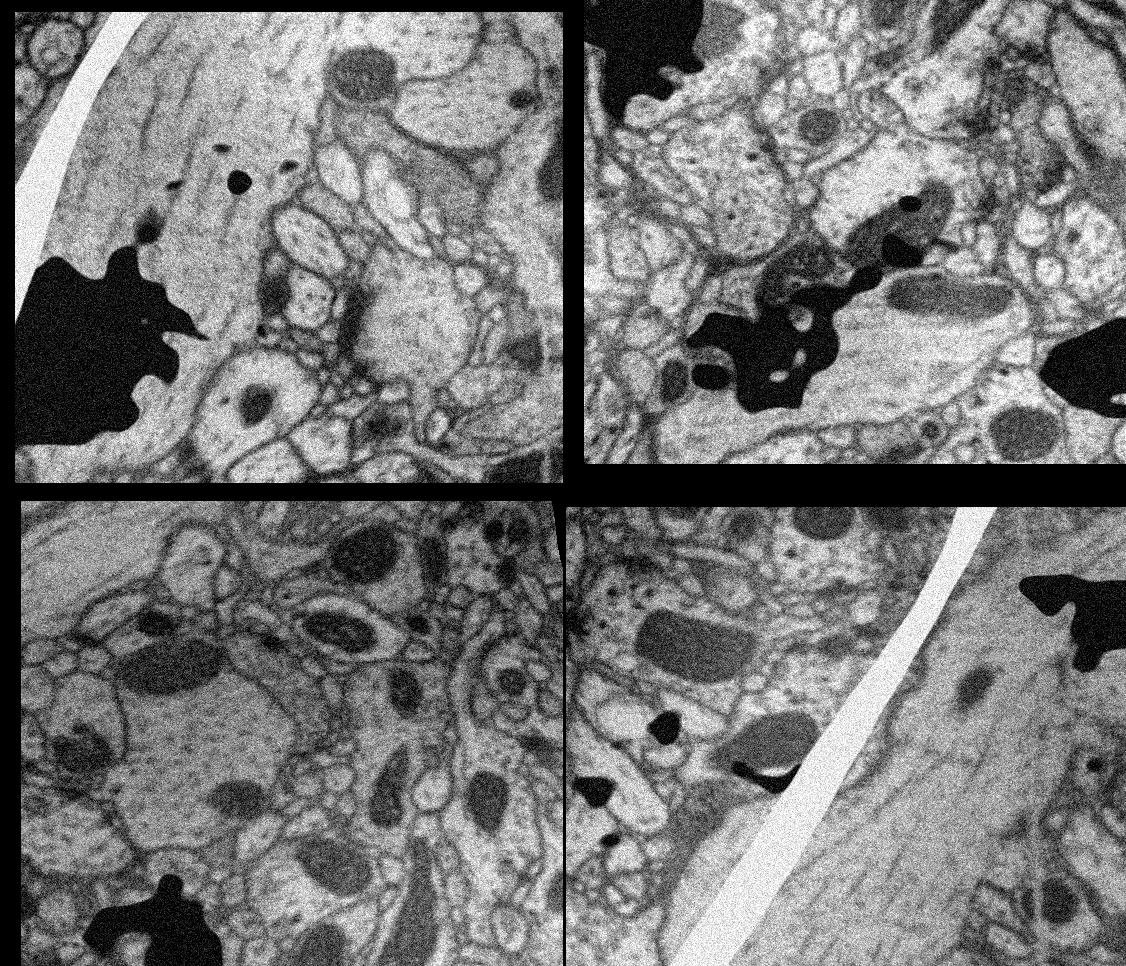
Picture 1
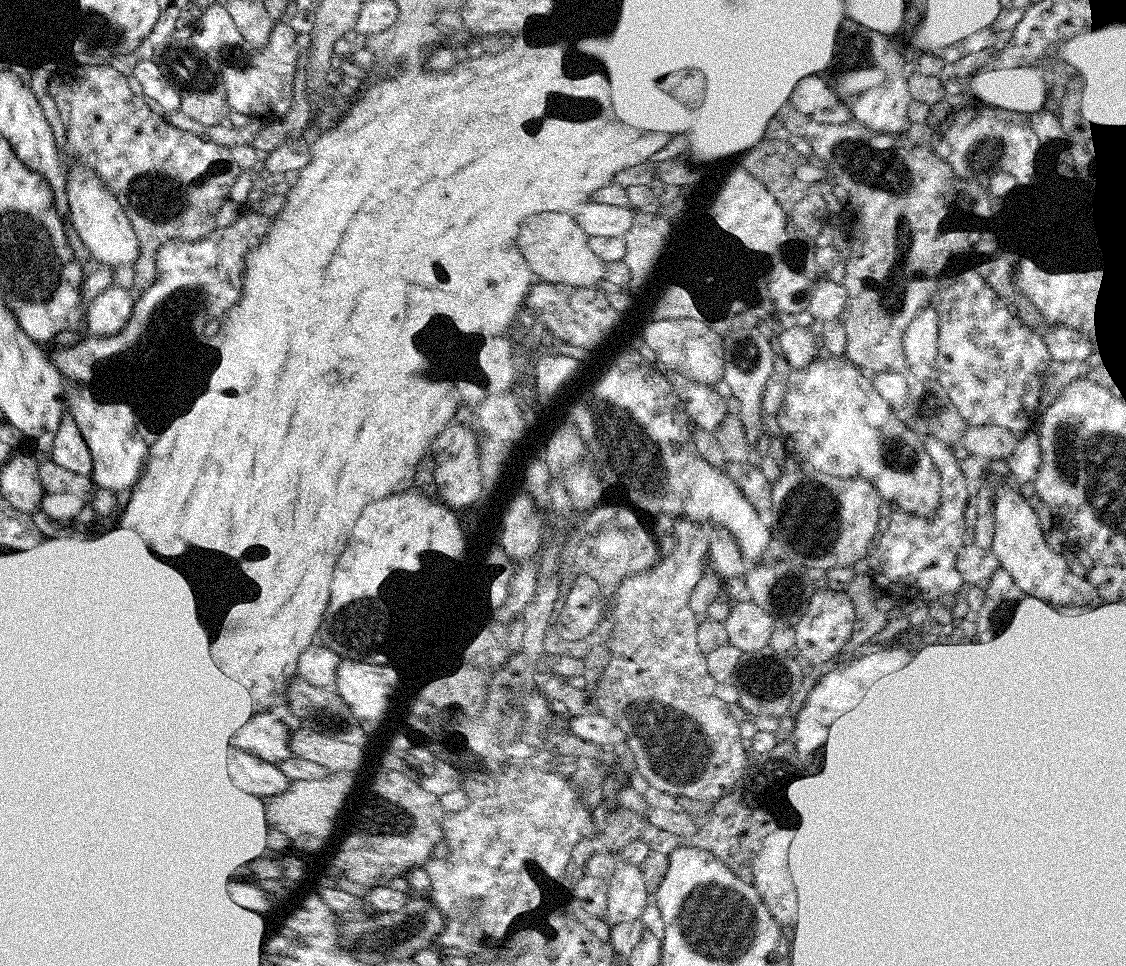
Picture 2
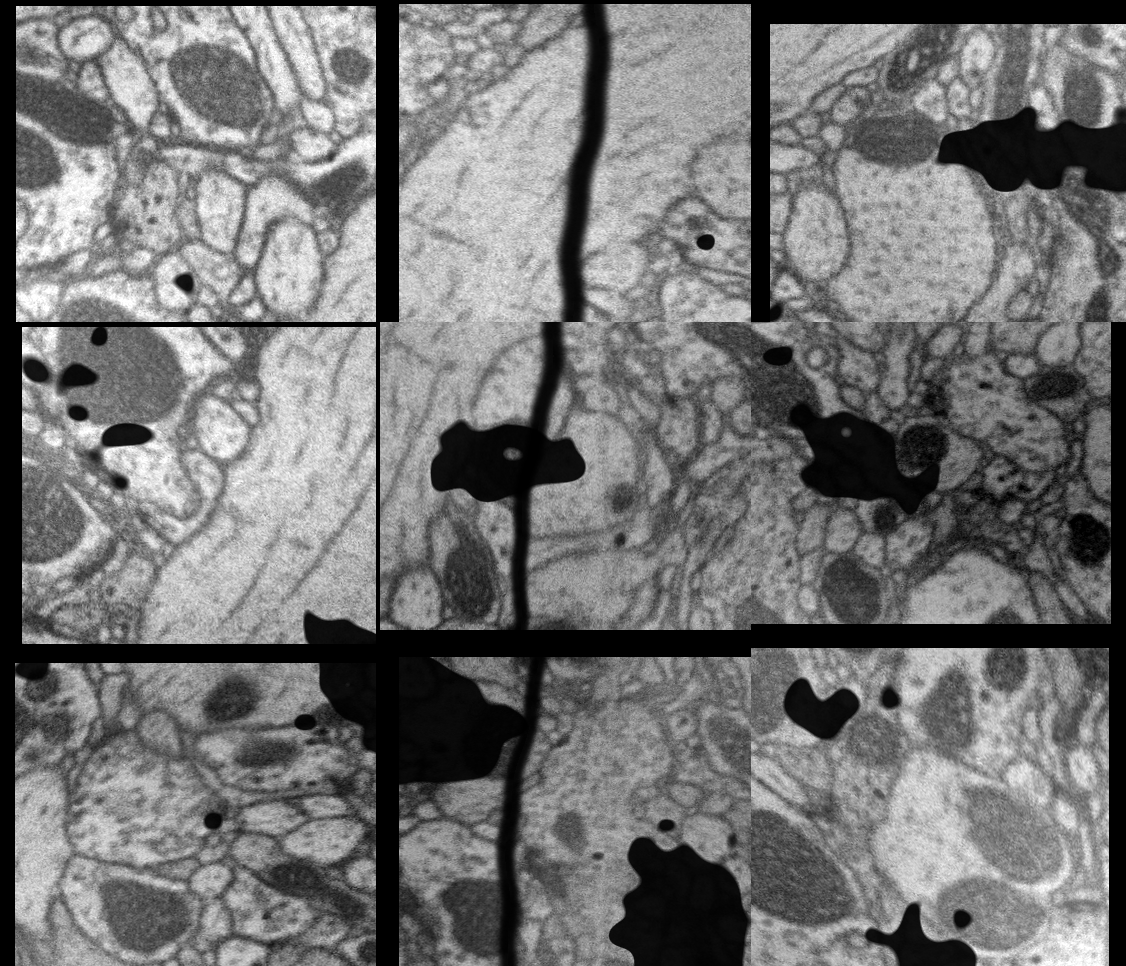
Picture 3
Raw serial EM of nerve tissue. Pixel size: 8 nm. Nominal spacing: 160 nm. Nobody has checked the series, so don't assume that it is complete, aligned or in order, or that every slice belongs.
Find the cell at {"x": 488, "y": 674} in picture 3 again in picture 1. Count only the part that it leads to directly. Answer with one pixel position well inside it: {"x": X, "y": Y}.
{"x": 333, "y": 212}

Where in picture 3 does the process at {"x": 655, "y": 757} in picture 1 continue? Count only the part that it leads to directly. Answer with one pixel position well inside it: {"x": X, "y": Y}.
{"x": 305, "y": 144}

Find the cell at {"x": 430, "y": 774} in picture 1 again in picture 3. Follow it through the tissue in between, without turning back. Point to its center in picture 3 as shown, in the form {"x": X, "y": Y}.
{"x": 1061, "y": 345}

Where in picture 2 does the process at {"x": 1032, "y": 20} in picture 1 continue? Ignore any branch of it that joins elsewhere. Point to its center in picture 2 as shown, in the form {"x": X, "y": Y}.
{"x": 974, "y": 564}

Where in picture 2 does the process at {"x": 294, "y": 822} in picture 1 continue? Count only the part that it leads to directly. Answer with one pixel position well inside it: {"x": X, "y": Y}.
{"x": 799, "y": 345}

